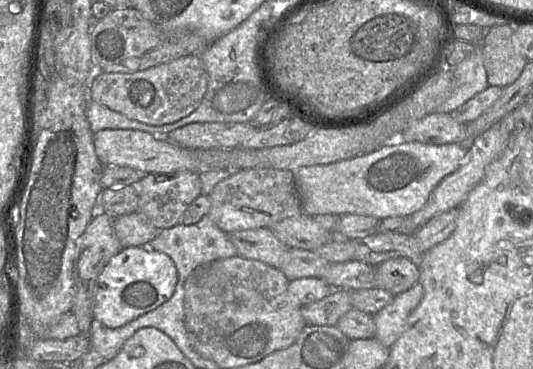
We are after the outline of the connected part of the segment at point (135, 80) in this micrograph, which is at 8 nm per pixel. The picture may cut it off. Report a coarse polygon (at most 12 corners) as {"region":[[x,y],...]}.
{"region":[[199,55],[135,73],[100,72],[91,100],[146,125],[202,102]]}

